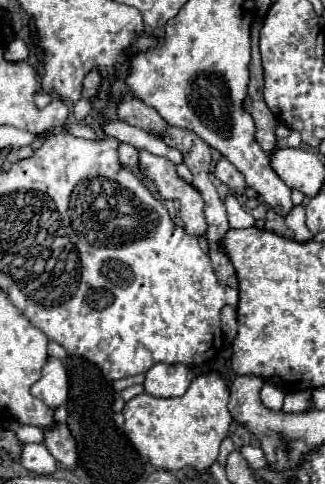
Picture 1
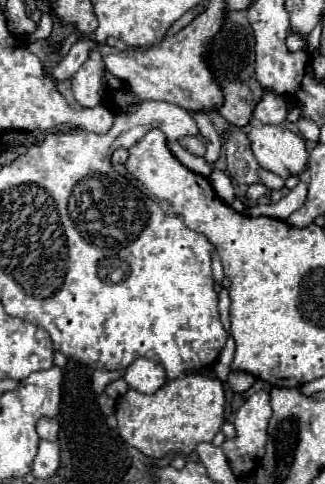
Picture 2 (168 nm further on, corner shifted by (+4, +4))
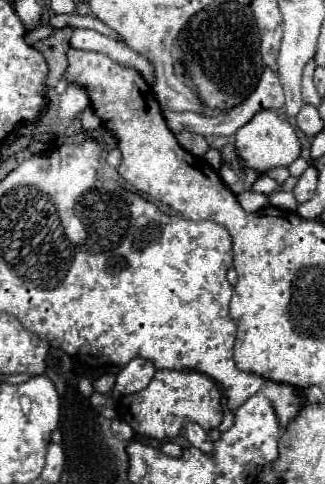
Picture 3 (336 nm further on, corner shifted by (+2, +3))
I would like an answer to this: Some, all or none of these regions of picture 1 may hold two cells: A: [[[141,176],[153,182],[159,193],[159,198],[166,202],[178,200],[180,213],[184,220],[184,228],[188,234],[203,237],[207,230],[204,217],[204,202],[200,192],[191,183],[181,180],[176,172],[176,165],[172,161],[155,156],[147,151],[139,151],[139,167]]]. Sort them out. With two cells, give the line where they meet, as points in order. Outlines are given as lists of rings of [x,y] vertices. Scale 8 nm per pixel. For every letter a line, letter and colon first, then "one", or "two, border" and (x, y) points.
A: one

